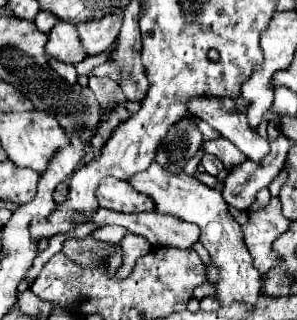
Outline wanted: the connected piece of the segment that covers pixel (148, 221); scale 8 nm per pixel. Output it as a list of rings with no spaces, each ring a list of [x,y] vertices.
[[[100,208],[92,222],[96,226],[106,226],[106,224],[116,224],[126,228],[128,232],[140,234],[148,238],[148,242],[158,248],[158,246],[174,246],[180,250],[192,248],[200,240],[200,230],[194,224],[182,222],[174,216],[166,216],[160,212],[142,212],[142,214],[120,214],[112,212],[106,208]]]

